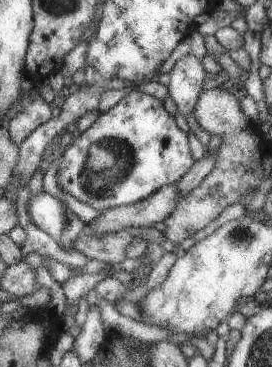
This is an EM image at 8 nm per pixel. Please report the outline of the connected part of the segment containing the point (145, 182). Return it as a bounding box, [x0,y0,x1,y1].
[55,90,193,211]

